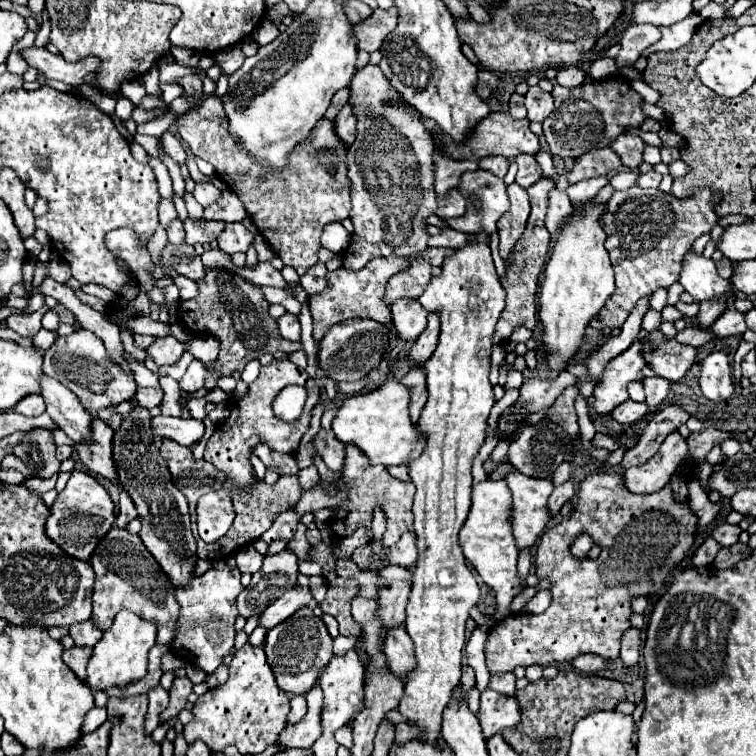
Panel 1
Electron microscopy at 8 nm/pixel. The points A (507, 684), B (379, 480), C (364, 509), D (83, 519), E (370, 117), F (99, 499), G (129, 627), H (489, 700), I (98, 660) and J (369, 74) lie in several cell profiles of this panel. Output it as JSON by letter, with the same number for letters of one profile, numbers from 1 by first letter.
{"A":1,"B":2,"C":2,"D":3,"E":4,"F":3,"G":5,"H":6,"I":5,"J":4}

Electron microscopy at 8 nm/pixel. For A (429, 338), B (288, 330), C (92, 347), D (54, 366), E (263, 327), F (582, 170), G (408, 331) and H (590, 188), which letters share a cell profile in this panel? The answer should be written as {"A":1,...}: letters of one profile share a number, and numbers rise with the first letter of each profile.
{"A":1,"B":2,"C":3,"D":3,"E":4,"F":5,"G":6,"H":7}

